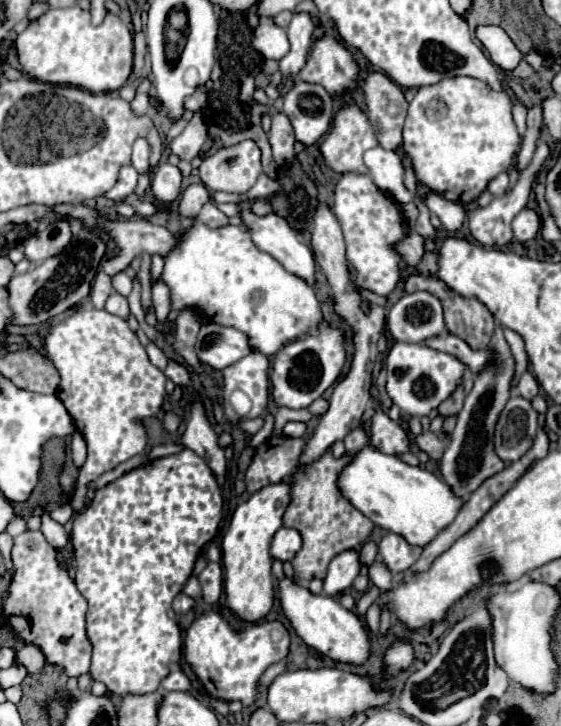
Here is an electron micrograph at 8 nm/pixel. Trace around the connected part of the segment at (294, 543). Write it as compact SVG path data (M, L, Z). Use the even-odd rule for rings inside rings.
M280 527L272 539L270 555L280 561L292 561L292 557L298 553L300 545L302 545L302 537L296 529Z

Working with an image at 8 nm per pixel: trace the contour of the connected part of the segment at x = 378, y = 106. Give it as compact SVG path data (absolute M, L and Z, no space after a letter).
M364 73L364 103L382 147L402 149L408 103L402 89L382 73Z

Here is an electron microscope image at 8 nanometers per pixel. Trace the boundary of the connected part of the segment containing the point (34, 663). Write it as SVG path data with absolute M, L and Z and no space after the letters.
M22 645L22 649L18 651L18 661L28 669L28 673L36 673L42 669L44 665L44 655L40 653L40 647L36 645Z

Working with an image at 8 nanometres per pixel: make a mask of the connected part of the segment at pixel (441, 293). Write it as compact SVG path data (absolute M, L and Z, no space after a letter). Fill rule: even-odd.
M410 275L406 279L406 291L428 291L434 297L438 297L444 305L444 319L446 319L446 327L450 329L450 333L462 337L472 349L486 349L490 345L492 333L494 333L494 317L488 311L488 307L482 301L476 301L476 297L460 297L460 293L448 289L448 285L444 285L444 281L440 281L438 277L420 277L420 275Z

